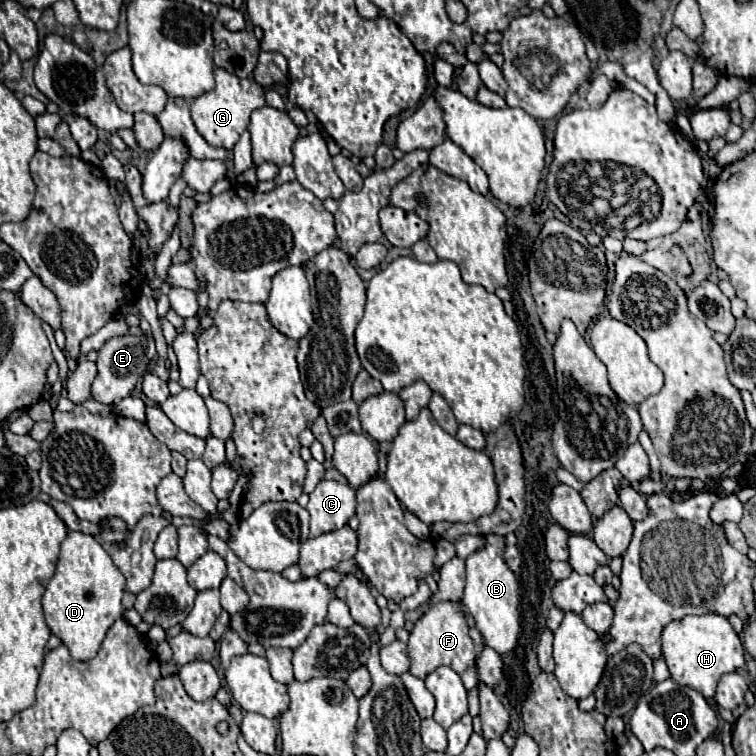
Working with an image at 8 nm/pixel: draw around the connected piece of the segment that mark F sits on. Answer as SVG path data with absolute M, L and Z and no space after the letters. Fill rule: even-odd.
M439 602L435 606L431 606L415 622L415 628L411 630L409 640L407 640L407 656L411 662L409 672L421 680L425 680L427 674L437 670L439 666L449 666L457 674L461 674L469 666L475 664L477 648L475 648L473 640L469 638L469 626L467 626L467 620L457 602Z

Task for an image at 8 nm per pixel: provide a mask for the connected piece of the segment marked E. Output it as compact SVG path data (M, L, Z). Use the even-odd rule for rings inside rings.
M121 336L121 338L111 338L105 342L105 346L99 350L97 358L97 368L99 374L95 382L91 384L91 396L93 400L115 406L119 404L125 396L131 394L131 390L137 386L137 382L143 378L149 360L155 356L155 342L147 336Z

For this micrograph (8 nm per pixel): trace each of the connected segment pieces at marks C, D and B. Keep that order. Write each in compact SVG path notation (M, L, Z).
M321 480L309 494L307 510L311 514L311 538L343 528L355 514L355 492L349 484Z
M69 532L61 544L55 576L49 580L43 610L51 632L69 648L73 660L91 660L105 638L109 626L121 618L121 598L125 592L125 576L113 564L109 552L83 532Z
M485 536L487 546L465 560L467 564L467 584L465 594L461 598L463 610L475 618L475 628L483 636L483 644L497 650L497 654L505 656L515 650L521 624L519 624L519 596L517 596L517 578L509 572L503 560L505 540L501 536Z

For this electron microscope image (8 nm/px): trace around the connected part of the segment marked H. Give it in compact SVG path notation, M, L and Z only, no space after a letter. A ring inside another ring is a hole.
M713 612L673 620L663 628L661 638L663 638L663 658L667 662L671 678L679 686L689 686L697 690L707 700L715 696L715 688L723 674L735 672L745 664L743 660L745 650L733 626L729 624L727 618L717 616Z

